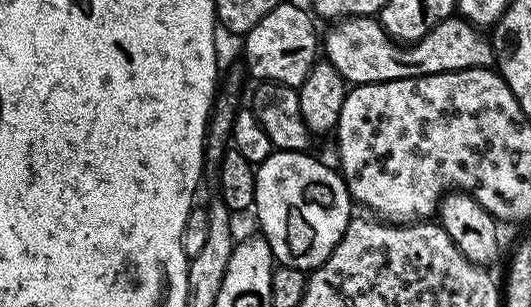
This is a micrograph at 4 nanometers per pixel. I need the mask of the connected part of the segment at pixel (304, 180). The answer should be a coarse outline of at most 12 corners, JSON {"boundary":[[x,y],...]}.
{"boundary":[[275,151],[252,210],[275,262],[319,269],[352,216],[341,172]]}

